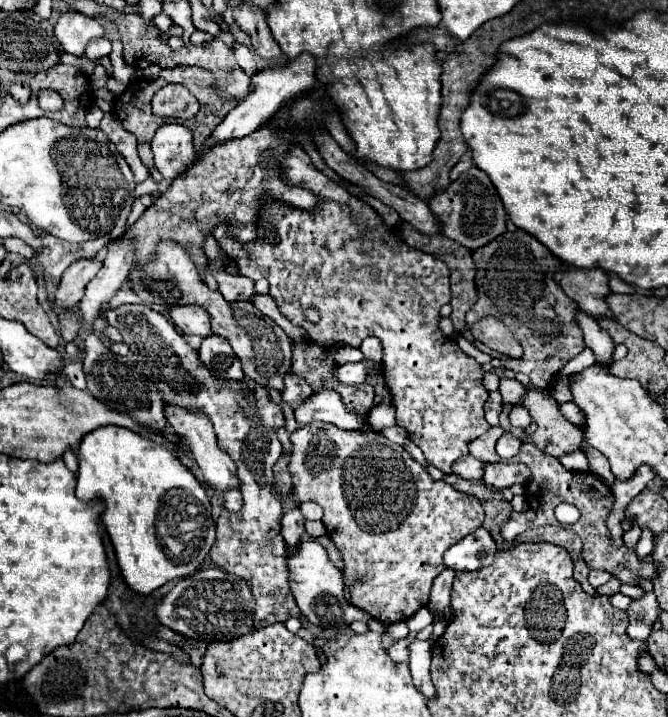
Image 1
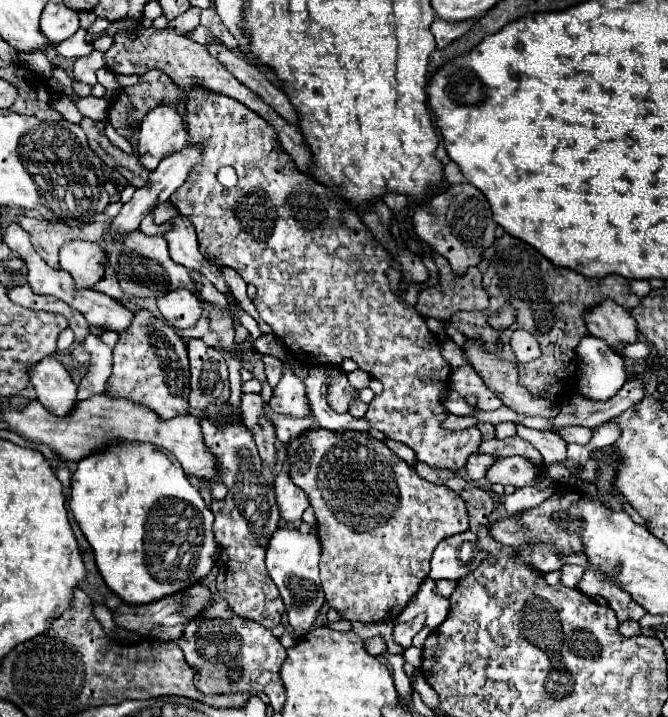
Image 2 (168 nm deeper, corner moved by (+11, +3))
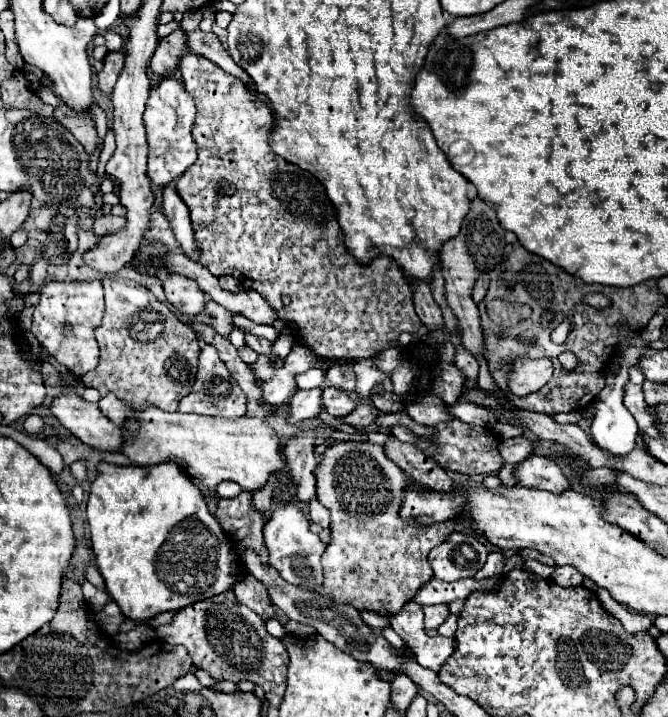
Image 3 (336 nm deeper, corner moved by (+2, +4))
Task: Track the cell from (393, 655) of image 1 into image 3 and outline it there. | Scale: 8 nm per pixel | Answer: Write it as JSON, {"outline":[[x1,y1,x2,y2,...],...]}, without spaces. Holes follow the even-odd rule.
{"outline":[[437,605,437,607,425,607,425,631,429,629,437,629,447,617,449,617,449,609,445,605]]}

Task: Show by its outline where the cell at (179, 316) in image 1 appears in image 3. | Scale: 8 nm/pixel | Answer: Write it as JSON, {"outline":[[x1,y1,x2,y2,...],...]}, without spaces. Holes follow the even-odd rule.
{"outline":[[171,273,169,279,163,283,163,289,167,301,181,319,195,319,199,313,205,311,205,295,197,287,197,283,193,283,193,279]]}

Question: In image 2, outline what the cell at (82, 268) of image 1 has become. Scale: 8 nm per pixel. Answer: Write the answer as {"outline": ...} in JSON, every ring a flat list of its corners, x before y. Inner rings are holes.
{"outline":[[72,240,60,248,60,266,72,274,78,288,92,288,104,278,108,256,98,244,78,244,78,240]]}

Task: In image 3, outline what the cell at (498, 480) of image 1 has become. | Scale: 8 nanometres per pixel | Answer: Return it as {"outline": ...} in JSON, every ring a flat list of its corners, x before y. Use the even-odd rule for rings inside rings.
{"outline":[[533,453,525,461,517,463,513,477,517,479,519,487,545,489,545,491,553,491,553,493,571,489,571,483,563,475,559,463,553,457,539,455,539,453]]}

